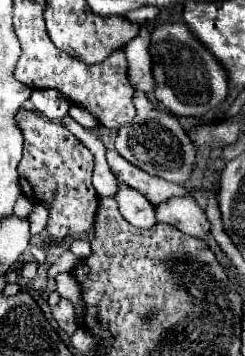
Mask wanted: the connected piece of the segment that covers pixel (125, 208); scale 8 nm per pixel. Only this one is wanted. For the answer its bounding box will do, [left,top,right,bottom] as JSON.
[116,182,156,228]

